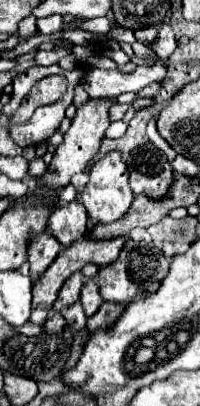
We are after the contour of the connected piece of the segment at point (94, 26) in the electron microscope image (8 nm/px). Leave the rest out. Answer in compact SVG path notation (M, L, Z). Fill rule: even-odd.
M98 17L98 19L86 19L82 25L70 25L70 29L84 29L84 31L106 35L112 29L112 25L110 25L108 17Z

